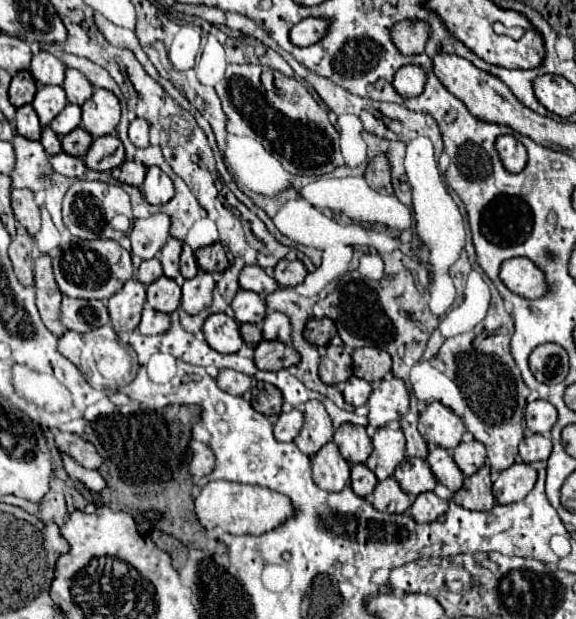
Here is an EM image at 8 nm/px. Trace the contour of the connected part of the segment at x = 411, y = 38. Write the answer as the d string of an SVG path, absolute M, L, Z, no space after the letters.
M402 20L396 22L390 30L390 40L398 48L398 52L410 56L410 54L422 54L426 40L428 40L430 28L426 22L414 22L414 20Z

